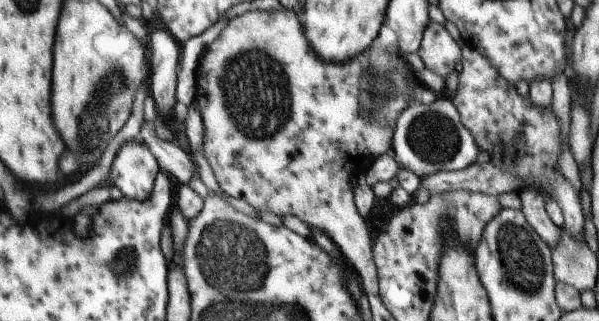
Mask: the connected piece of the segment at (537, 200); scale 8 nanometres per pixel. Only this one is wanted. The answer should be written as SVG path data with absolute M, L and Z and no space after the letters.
M525 187L519 192L521 212L525 216L530 228L540 236L548 249L552 248L558 240L558 227L554 226L545 212L544 198L536 188Z

